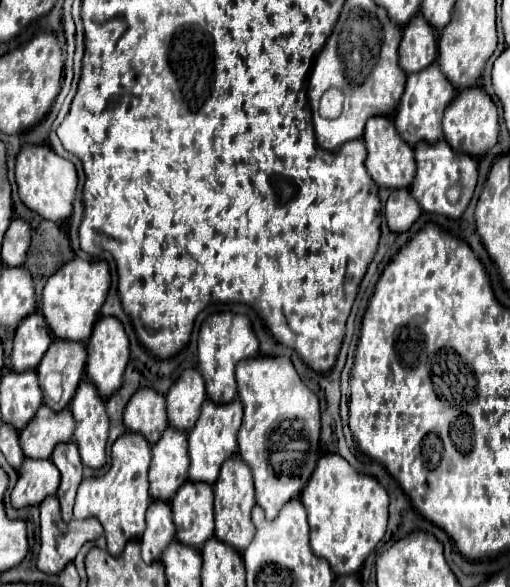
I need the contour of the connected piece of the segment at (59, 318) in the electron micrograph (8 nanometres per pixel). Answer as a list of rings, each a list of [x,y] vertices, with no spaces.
[[[73,258],[53,276],[49,276],[43,288],[41,314],[45,316],[51,334],[59,340],[87,342],[93,332],[93,324],[101,314],[101,306],[107,298],[109,286],[111,286],[111,274],[105,260],[87,262],[81,258]]]

